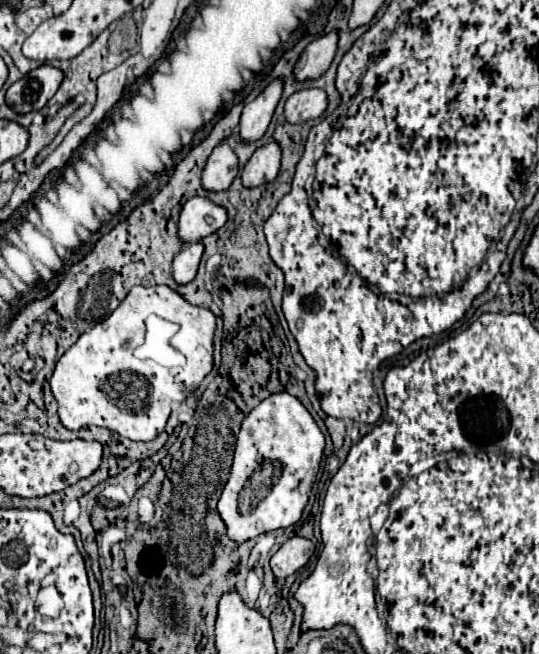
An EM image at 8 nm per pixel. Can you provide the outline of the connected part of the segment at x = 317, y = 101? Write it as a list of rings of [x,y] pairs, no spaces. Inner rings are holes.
[[[319,87],[295,91],[285,103],[285,119],[289,123],[303,123],[321,117],[327,109],[327,93]]]

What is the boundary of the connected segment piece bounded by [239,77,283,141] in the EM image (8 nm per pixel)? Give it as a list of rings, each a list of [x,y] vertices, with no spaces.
[[[275,77],[249,105],[245,105],[239,133],[245,141],[257,141],[269,127],[273,111],[283,93],[283,77]]]

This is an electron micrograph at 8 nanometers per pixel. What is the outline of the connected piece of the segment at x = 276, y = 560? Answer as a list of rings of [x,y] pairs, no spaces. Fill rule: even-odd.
[[[293,537],[287,539],[281,549],[271,557],[271,569],[275,577],[287,577],[299,571],[315,551],[315,545],[305,537]]]

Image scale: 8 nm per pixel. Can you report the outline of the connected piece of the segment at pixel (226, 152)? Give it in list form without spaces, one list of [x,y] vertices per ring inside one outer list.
[[[223,139],[207,159],[203,171],[203,187],[207,191],[227,191],[237,171],[239,171],[239,159],[229,141]]]

